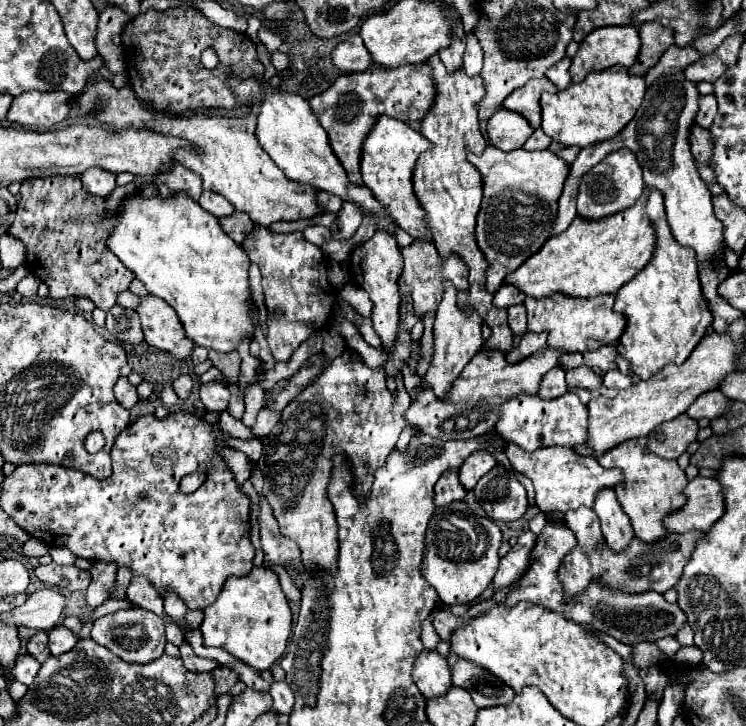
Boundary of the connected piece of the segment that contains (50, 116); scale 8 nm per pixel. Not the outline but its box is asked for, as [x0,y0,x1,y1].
[7,92,75,128]

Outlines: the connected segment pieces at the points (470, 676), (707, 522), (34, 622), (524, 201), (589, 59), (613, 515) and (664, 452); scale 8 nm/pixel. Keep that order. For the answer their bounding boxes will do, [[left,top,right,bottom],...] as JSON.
[[451,660,513,708],[665,478,725,532],[7,588,67,630],[467,146,569,294],[571,26,641,82],[593,488,635,552],[647,414,697,458]]

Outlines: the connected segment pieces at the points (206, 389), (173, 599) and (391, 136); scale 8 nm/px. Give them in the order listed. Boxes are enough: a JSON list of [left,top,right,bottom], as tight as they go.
[[199,381,225,412],[161,592,187,618],[361,116,433,240]]

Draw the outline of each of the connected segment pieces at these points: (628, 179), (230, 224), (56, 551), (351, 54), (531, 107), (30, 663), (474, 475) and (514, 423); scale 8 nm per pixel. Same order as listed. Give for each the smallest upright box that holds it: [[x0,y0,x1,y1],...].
[[577,148,645,220],[219,212,255,244],[51,546,77,566],[331,34,371,72],[503,78,557,128],[13,654,39,684],[459,452,497,490],[495,392,587,452]]

